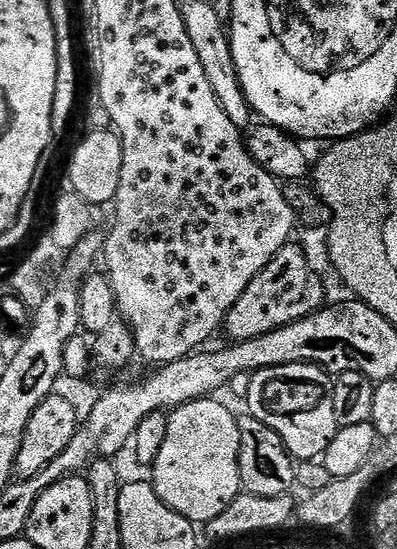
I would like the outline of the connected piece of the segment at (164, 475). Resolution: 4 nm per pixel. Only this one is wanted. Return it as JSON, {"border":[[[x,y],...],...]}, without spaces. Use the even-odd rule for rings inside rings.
{"border":[[[215,397],[200,398],[196,402],[187,402],[184,406],[179,406],[177,410],[168,414],[168,423],[166,424],[166,441],[162,444],[162,452],[158,454],[158,460],[150,468],[150,481],[152,487],[158,492],[158,496],[165,502],[170,509],[178,512],[183,518],[188,518],[194,524],[206,524],[210,520],[214,520],[214,516],[218,516],[225,508],[233,502],[242,492],[240,484],[240,437],[238,436],[238,424],[236,423],[237,415],[231,414],[222,403],[216,402]]]}

